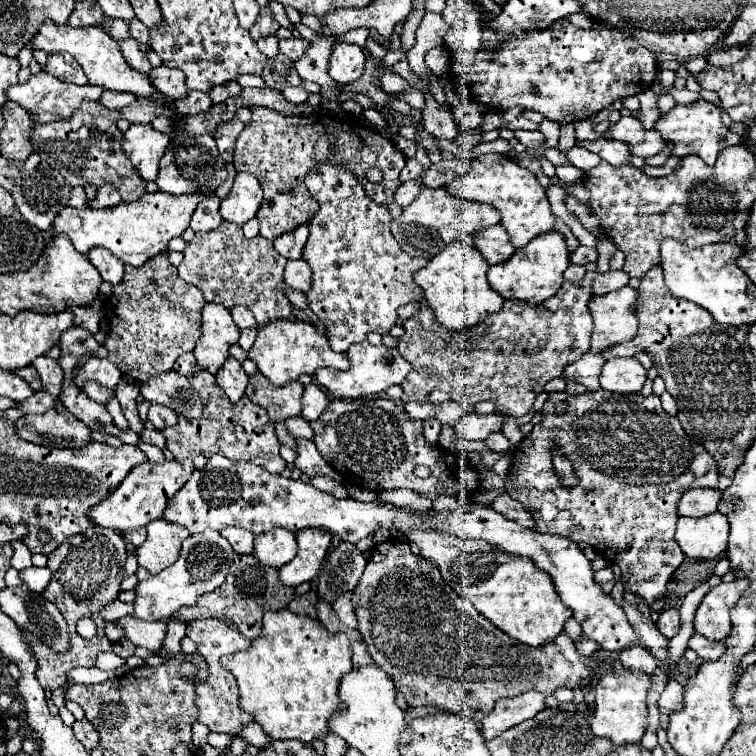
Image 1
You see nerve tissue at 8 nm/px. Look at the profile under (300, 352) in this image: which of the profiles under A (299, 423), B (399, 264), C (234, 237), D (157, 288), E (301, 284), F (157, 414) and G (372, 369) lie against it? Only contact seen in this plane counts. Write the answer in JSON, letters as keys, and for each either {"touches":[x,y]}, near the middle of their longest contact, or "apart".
{"A":"apart","B":{"touches":[332,348]},"C":{"touches":[276,320]},"D":"apart","E":"apart","F":"apart","G":{"touches":[335,368]}}

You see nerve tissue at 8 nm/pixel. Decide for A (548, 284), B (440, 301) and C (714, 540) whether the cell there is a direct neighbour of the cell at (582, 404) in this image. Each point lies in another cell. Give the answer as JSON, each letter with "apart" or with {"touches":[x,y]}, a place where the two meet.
{"A":"apart","B":"apart","C":{"touches":[675,539]}}

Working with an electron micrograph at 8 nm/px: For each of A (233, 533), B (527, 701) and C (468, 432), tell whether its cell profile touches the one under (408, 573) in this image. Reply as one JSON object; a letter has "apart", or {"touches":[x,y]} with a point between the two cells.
{"A":"apart","B":{"touches":[514,696]},"C":"apart"}

